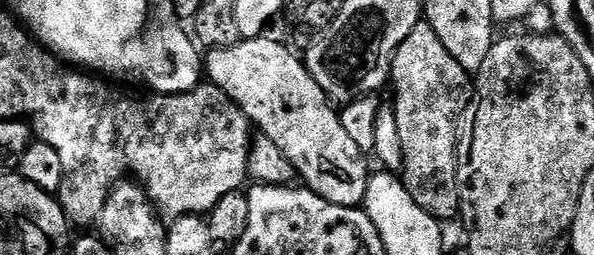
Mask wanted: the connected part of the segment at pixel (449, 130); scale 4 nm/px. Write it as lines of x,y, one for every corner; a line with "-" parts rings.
428,23
415,26
393,56
391,104
399,127
400,142
403,143
403,180
407,191
411,191
411,199
415,199
415,203
419,203
427,215
436,217
442,223
448,222
448,217
456,218
461,211
457,182
457,116
469,101
469,81
470,74
466,73
459,59
455,59
455,55
451,55
451,51
439,43
439,35
435,35

